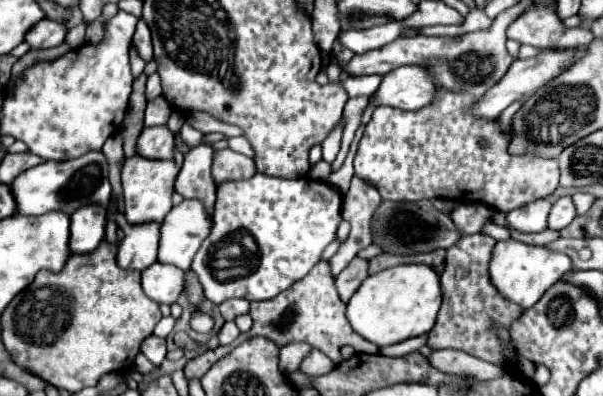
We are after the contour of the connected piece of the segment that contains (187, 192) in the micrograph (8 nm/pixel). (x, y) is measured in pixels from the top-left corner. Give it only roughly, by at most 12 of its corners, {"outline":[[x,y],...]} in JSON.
{"outline":[[212,146],[190,148],[176,178],[176,192],[214,210]]}

